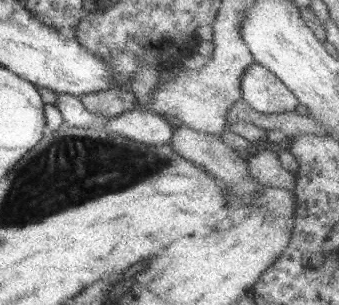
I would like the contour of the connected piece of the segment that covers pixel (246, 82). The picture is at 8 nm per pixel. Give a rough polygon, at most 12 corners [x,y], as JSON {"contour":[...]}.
{"contour":[[253,62],[240,88],[255,115],[295,112],[297,97]]}

